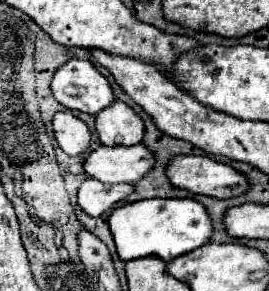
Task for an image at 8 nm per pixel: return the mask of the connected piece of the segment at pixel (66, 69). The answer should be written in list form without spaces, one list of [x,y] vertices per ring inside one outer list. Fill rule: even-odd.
[[[72,59],[64,63],[54,73],[52,93],[66,109],[90,115],[98,115],[116,101],[108,79],[86,59]]]

